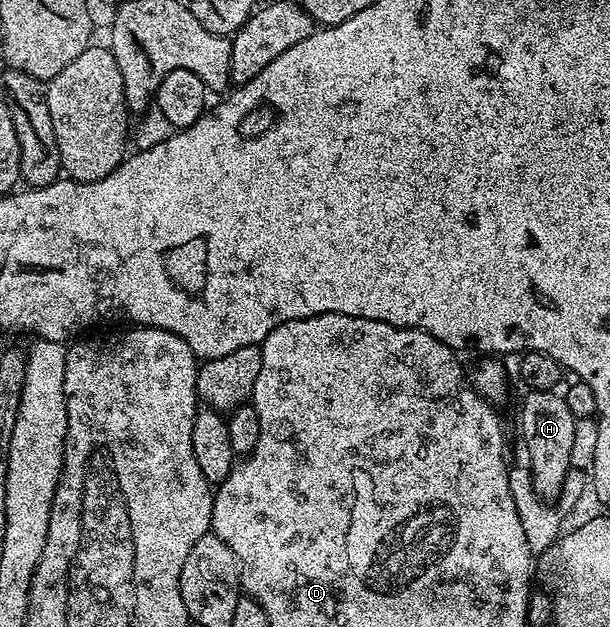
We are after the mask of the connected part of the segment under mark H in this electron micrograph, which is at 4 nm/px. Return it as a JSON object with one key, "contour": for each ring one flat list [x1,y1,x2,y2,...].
{"contour":[[533,390,526,396,528,398,523,402,523,411,519,414,519,430,523,433,523,446,527,449,525,462,530,469,537,496,546,502,554,503,562,492,566,473,572,468,573,432,577,419,573,416,573,412,569,412,569,404,565,404,562,393,555,390]]}

